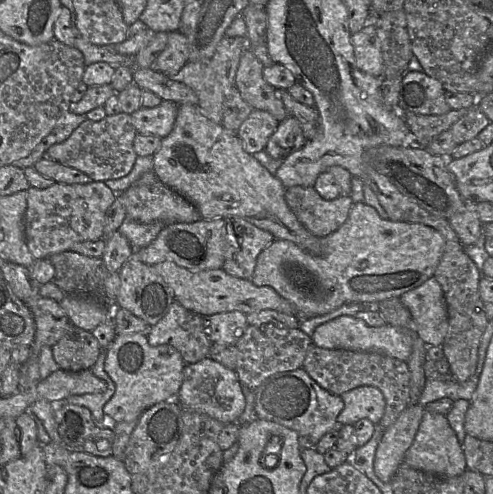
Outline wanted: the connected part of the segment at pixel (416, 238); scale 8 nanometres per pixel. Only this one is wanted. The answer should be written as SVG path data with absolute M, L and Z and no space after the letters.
M357 202L346 222L336 231L321 237L322 253L312 255L288 240L275 239L258 256L250 281L256 286L269 286L291 302L299 319L326 314L349 303L379 303L423 284L434 276L442 257L445 240L440 232L421 223L382 219L374 207Z

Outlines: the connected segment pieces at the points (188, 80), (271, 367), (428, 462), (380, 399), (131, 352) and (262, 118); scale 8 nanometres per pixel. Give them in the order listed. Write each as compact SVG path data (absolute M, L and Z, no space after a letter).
M225 36L217 45L215 53L210 59L187 62L177 73L166 76L190 87L198 97L197 107L201 113L212 122L222 124L225 99L235 86L235 76L240 57L246 48L246 36Z
M273 324L248 325L237 341L238 362L235 373L243 387L256 390L269 377L302 368L312 338L299 328L282 328Z
M424 410L419 429L407 450L404 462L413 469L439 477L463 475L467 470L462 444L445 415Z
M359 386L340 395L344 402L343 410L337 417L339 426L354 425L360 419L368 419L375 425L379 424L385 411L385 398L382 392L374 386Z
M145 333L123 334L116 335L104 353L104 369L115 384L115 393L105 404L103 412L116 423L136 420L153 405L177 398L186 363L172 346L151 346Z
M254 109L237 132L245 151L252 155L264 150L279 124L269 112Z

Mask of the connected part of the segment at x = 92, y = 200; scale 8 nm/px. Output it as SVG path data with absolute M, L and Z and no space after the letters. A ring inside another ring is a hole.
M92 181L86 184L55 182L45 189L31 186L27 194L27 210L24 218L25 241L34 260L48 259L53 254L71 250L72 246L78 242L102 239L106 213L116 199L115 192L101 181Z

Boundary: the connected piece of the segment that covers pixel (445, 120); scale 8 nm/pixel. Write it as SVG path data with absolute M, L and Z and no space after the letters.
M468 108L450 110L442 115L422 115L414 112L403 112L404 121L411 131L414 144L419 147L427 147L431 140L438 134L451 129Z

